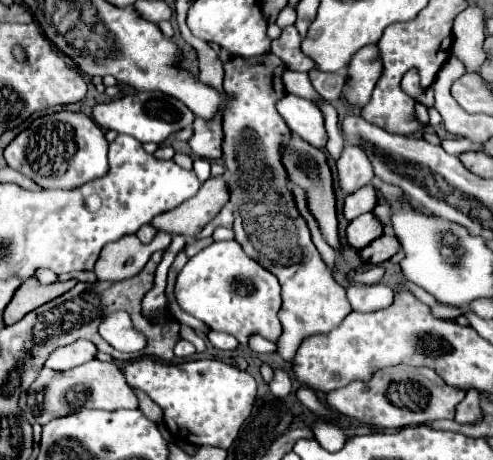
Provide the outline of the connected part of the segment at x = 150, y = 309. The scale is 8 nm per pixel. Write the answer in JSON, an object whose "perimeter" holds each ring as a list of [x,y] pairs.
{"perimeter":[[[175,235],[169,249],[163,253],[163,259],[155,271],[155,283],[151,287],[151,291],[147,291],[147,295],[143,297],[143,317],[147,317],[153,325],[165,325],[169,321],[175,321],[167,297],[165,297],[165,287],[167,287],[167,269],[173,263],[175,255],[183,249],[183,245],[187,243],[187,239],[183,235]]]}

